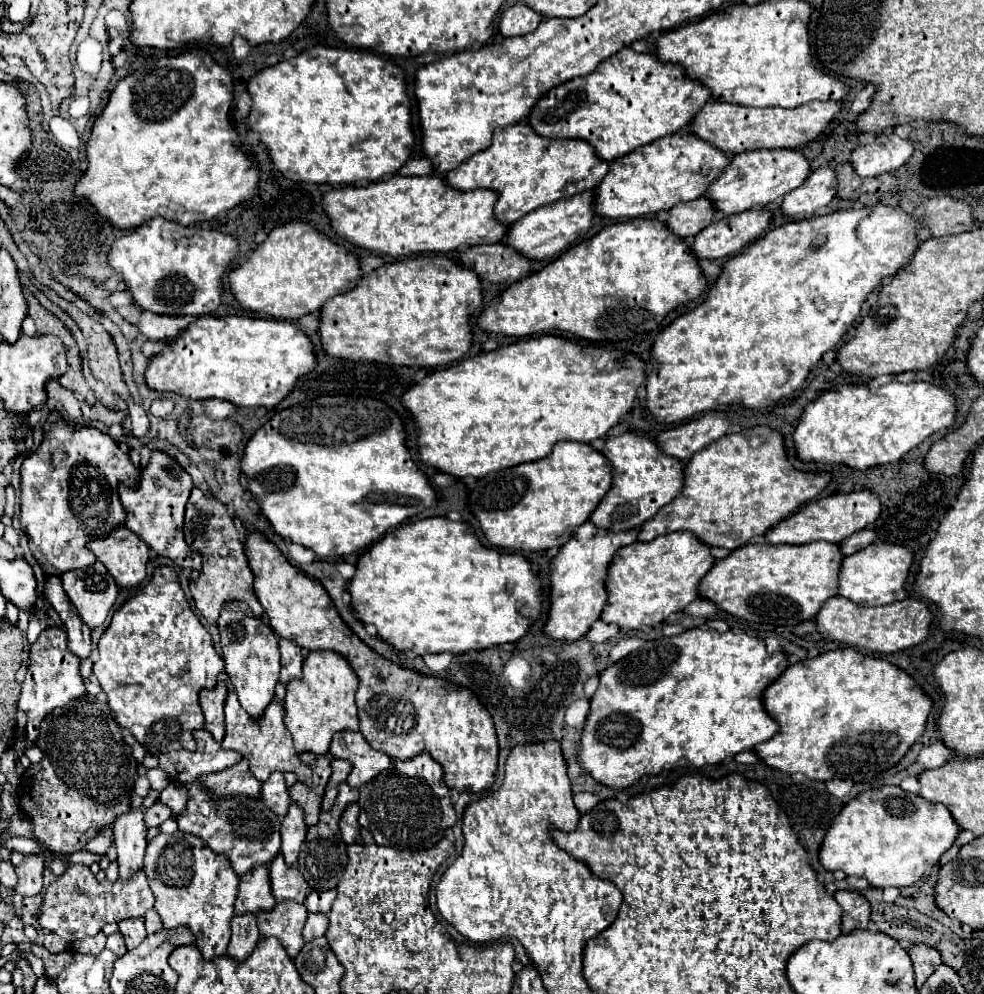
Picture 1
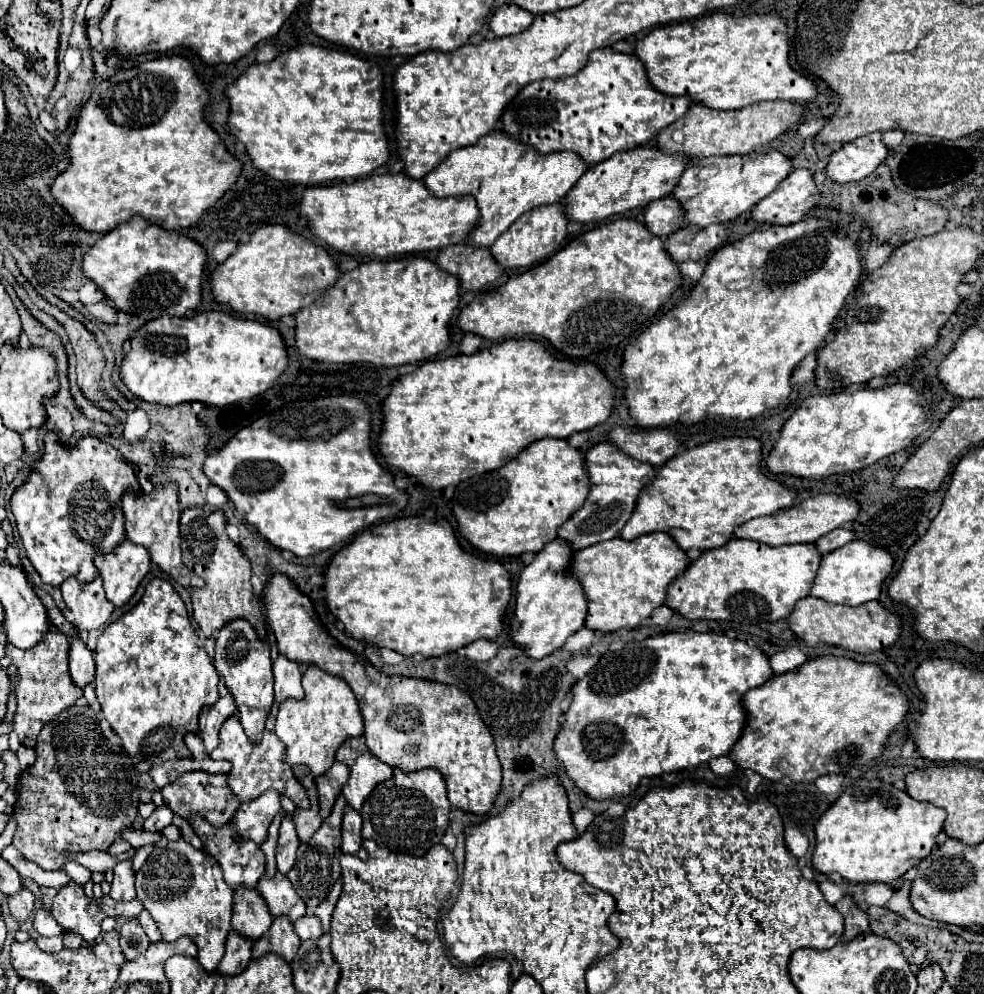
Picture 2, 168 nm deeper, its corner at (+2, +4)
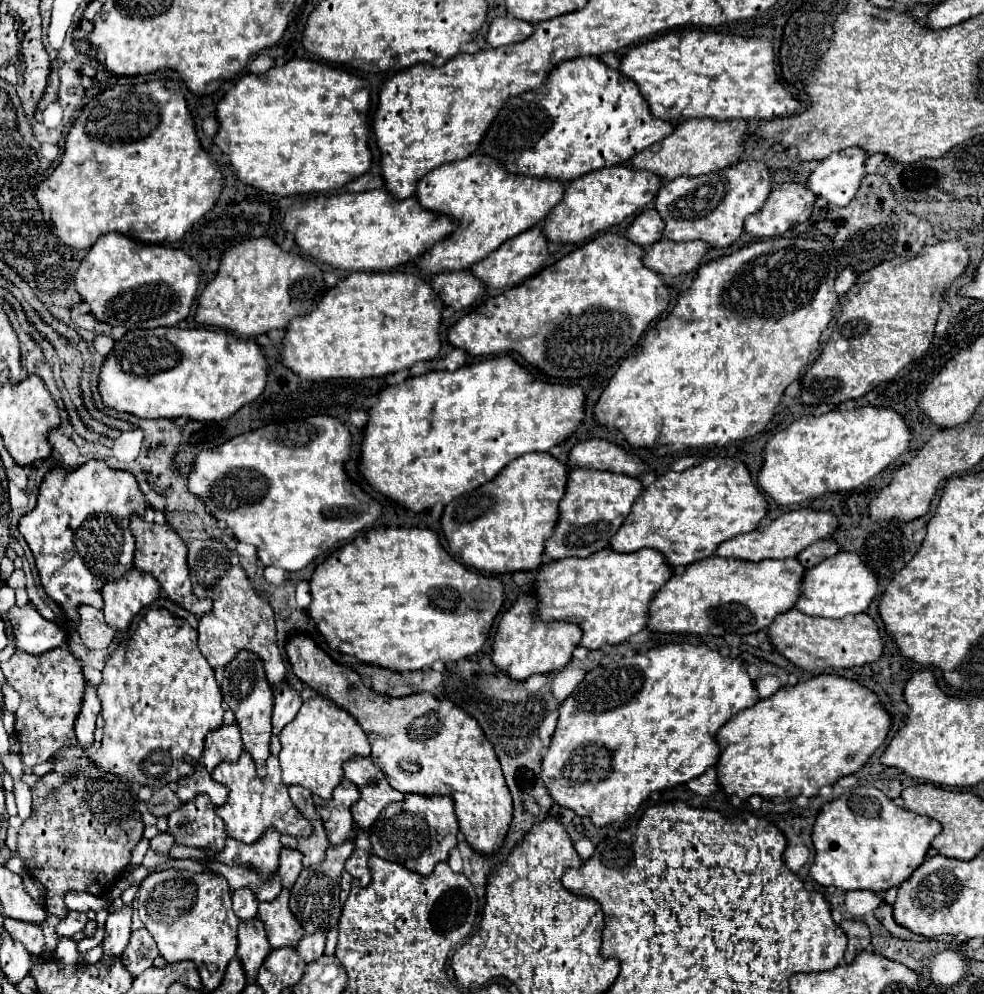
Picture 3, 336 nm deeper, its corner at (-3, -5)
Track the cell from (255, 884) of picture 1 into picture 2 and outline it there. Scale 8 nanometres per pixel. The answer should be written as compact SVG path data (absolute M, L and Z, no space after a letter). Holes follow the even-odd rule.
M239 886L233 898L233 930L255 940L269 930L271 922L273 918L265 906L265 900L257 894L257 888Z

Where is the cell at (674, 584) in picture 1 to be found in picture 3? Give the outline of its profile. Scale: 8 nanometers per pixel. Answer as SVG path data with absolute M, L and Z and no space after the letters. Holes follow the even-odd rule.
M602 549L586 559L566 557L550 565L542 563L532 581L536 617L542 621L562 619L576 623L582 629L580 647L600 649L604 645L618 645L646 627L648 603L670 575L670 567L666 567L666 561L654 549L636 553Z

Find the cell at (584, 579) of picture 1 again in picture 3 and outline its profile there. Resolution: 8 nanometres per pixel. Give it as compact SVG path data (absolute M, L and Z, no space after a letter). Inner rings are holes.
M522 593L518 601L508 609L496 629L494 641L492 641L492 663L506 673L510 679L516 681L526 681L534 673L558 673L562 671L572 657L572 651L578 647L582 631L578 625L564 623L564 621L554 621L554 623L544 623L536 619L534 615L536 603L532 601L532 593Z

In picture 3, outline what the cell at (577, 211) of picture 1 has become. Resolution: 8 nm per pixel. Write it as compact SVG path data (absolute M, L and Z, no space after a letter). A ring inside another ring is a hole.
M532 227L530 231L524 231L522 235L516 235L514 239L502 243L502 247L498 247L496 251L492 251L486 259L474 263L470 267L472 275L478 277L486 287L490 289L504 289L504 287L514 287L518 283L522 283L524 279L532 277L548 259L550 251L548 251L548 241L542 235L540 227Z

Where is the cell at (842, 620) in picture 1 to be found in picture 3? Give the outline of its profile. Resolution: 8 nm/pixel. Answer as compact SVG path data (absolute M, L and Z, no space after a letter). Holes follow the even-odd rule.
M790 609L786 613L780 613L766 633L778 653L782 653L788 661L808 673L818 673L824 669L848 669L872 663L882 655L884 647L878 625L866 613L846 615L842 619L824 619L808 617L800 611Z

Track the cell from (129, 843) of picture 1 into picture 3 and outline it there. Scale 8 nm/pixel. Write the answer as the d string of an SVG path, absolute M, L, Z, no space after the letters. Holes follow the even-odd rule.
M124 905L120 911L116 913L110 913L110 917L106 919L106 925L104 925L104 941L102 941L102 947L104 947L104 955L100 959L102 965L110 967L112 961L122 955L122 951L126 949L128 945L128 939L130 939L130 923L132 923L132 907L130 905Z

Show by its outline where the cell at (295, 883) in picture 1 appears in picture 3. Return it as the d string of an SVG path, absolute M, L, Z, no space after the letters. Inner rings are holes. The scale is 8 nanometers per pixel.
M282 889L274 901L258 903L258 919L262 919L266 937L272 949L280 947L296 947L298 941L304 937L302 925L294 919L288 909L288 895L290 891Z

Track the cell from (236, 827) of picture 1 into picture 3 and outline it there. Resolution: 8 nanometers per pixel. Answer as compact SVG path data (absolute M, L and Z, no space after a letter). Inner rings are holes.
M236 889L232 895L232 905L234 905L234 913L240 921L256 919L258 899L250 889Z

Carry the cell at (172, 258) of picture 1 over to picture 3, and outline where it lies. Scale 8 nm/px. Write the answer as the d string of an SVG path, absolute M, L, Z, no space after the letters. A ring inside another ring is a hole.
M106 233L102 235L80 261L78 271L74 273L74 289L90 305L90 315L100 323L124 329L154 329L154 327L174 327L188 317L198 291L198 265L184 251L138 243L126 235Z

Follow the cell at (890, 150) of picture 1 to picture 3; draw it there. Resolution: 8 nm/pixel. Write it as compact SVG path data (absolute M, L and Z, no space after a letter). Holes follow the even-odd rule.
M850 147L838 153L832 153L824 161L816 165L810 173L806 187L816 195L826 199L832 205L844 207L852 201L860 187L860 179L864 173L866 153L858 147Z

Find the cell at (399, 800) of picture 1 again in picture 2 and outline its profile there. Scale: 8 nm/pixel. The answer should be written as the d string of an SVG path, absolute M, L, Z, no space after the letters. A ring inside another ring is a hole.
M423 768L411 774L395 770L393 778L375 786L361 808L363 838L371 838L391 852L425 854L433 844L441 842L443 832L449 828L449 808L447 788L439 770Z

